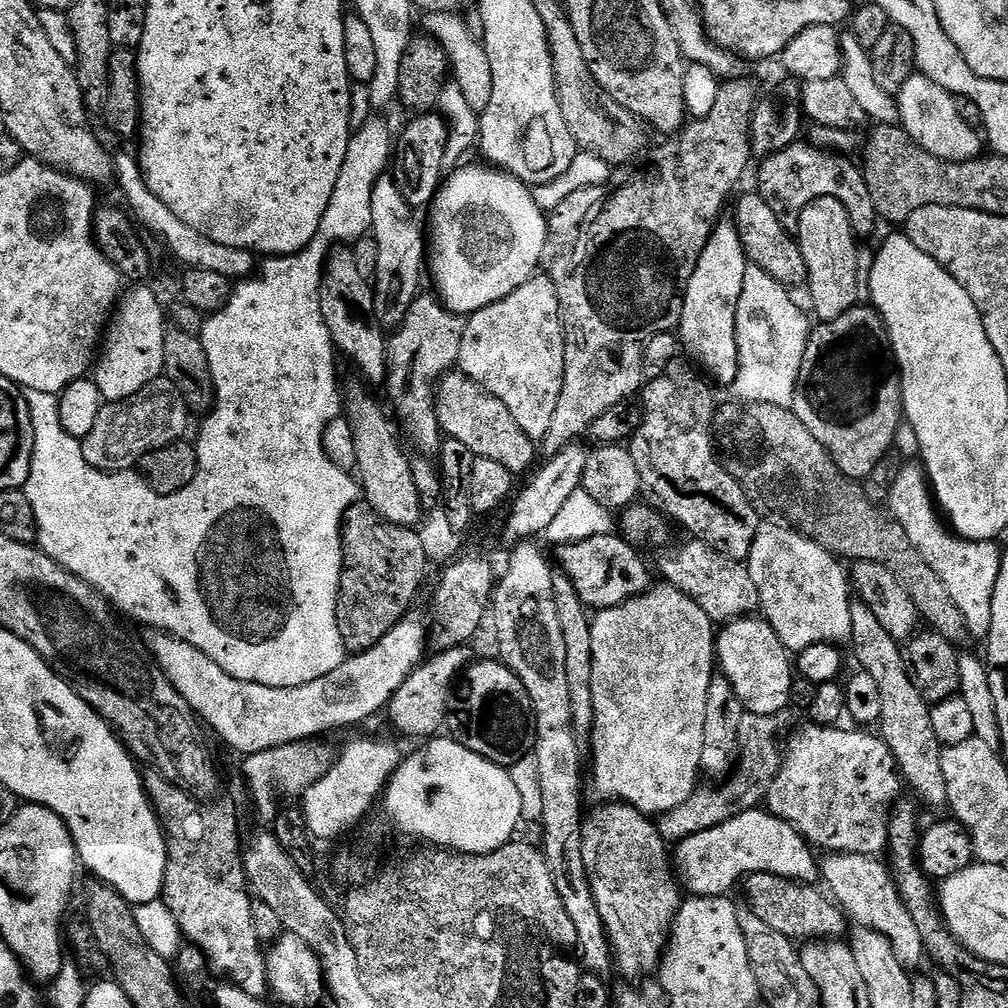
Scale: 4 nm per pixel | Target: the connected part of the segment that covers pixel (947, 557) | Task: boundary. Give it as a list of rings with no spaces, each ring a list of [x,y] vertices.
[[[939,519],[932,523],[934,540],[930,540],[928,534],[916,532],[914,536],[916,549],[918,554],[922,554],[930,570],[934,570],[938,578],[942,578],[946,590],[950,590],[950,598],[954,598],[954,605],[961,611],[969,637],[986,638],[990,634],[992,599],[1000,573],[1002,549],[996,542],[962,540],[955,534],[951,538],[946,538],[946,534],[942,534],[943,528]]]

